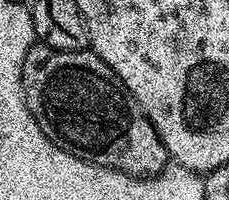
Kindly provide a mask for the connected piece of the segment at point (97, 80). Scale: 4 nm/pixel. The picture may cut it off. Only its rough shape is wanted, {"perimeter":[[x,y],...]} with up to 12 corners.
{"perimeter":[[35,42],[40,130],[93,164],[157,176],[166,147],[94,52]]}

